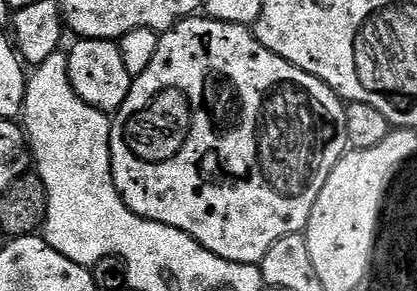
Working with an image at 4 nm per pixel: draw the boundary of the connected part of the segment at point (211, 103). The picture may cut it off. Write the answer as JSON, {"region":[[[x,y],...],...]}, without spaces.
{"region":[[[206,16],[183,18],[177,25],[171,27],[170,30],[164,30],[159,34],[159,43],[153,55],[153,60],[151,60],[149,66],[145,68],[145,72],[141,72],[140,75],[133,78],[131,87],[129,88],[129,96],[125,100],[125,104],[121,104],[121,108],[114,111],[111,124],[111,171],[113,172],[113,180],[115,181],[117,192],[125,200],[125,204],[128,208],[137,216],[148,218],[149,220],[160,222],[161,224],[169,224],[173,228],[177,228],[181,232],[193,236],[193,240],[197,240],[202,246],[209,248],[209,252],[213,252],[225,260],[236,262],[237,264],[249,264],[250,266],[262,262],[265,252],[269,252],[269,248],[273,248],[273,244],[277,244],[277,240],[281,240],[281,236],[302,234],[306,231],[307,221],[313,212],[313,204],[317,204],[317,196],[321,196],[321,188],[325,188],[325,180],[329,180],[329,172],[333,172],[333,168],[337,168],[337,164],[343,158],[343,155],[348,153],[348,150],[345,103],[338,94],[334,94],[325,83],[321,80],[317,80],[317,76],[309,76],[301,68],[297,68],[293,64],[289,64],[281,56],[269,52],[269,48],[262,46],[248,27],[229,24],[228,22],[218,22]]]}

